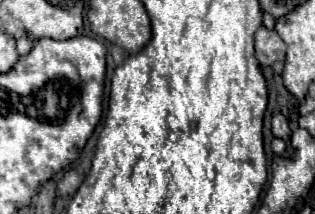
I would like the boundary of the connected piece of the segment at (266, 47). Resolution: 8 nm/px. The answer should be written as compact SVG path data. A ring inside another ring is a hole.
M258 28L254 34L254 48L256 48L256 58L262 66L272 66L274 62L284 62L286 44L276 34L276 30Z

